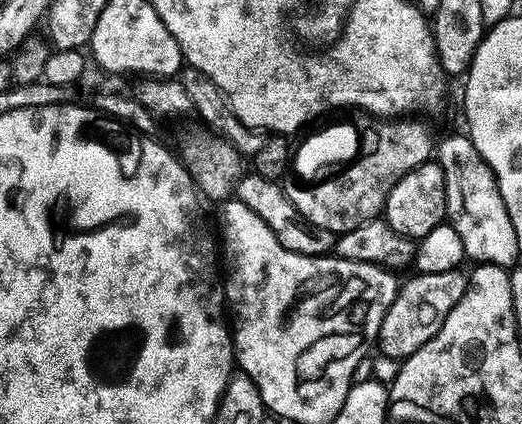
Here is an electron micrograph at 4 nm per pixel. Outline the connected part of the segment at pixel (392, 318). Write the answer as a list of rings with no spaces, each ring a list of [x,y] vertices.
[[[446,269],[443,273],[414,275],[414,279],[409,279],[406,283],[404,280],[400,284],[395,301],[391,309],[387,309],[387,317],[383,317],[383,325],[377,334],[380,354],[400,361],[423,349],[423,345],[427,345],[427,341],[439,333],[443,321],[447,321],[447,313],[459,305],[459,297],[463,297],[469,284],[464,270]]]

